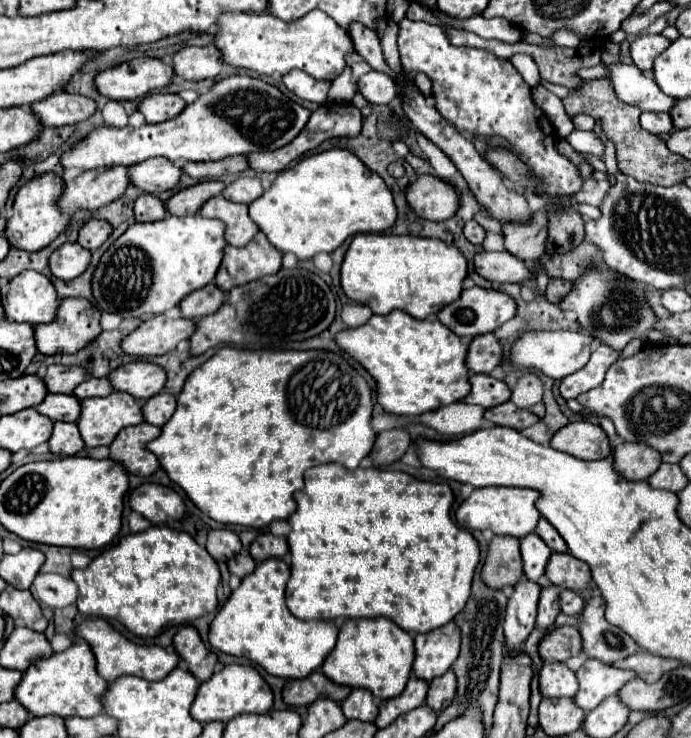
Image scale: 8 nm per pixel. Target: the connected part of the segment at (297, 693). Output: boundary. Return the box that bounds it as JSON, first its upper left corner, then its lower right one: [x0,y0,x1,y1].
[282,671,352,707]

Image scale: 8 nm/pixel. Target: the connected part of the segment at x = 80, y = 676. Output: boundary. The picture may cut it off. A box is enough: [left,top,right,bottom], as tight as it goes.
[14,643,106,717]

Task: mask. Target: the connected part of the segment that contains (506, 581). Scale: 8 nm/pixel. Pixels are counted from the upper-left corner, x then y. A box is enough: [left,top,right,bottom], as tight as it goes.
[482,537,522,589]

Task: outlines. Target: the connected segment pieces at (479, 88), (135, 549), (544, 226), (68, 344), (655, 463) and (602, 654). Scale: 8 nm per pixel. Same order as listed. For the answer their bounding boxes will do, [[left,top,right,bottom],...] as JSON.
[[398,19,582,195],[72,527,220,637],[502,209,548,263],[34,299,100,355],[614,443,662,481],[580,597,640,663]]

